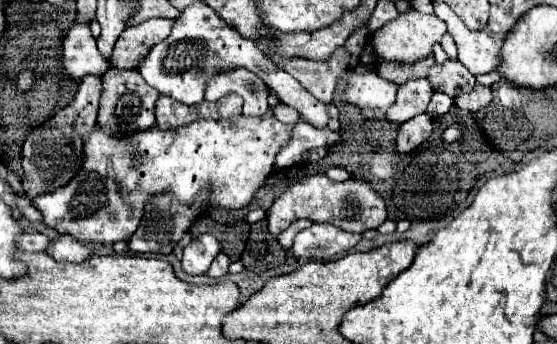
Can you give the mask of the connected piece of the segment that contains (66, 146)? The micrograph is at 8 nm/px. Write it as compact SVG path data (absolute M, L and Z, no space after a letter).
M86 75L80 81L74 99L46 123L34 127L26 137L22 145L22 187L30 199L34 195L54 191L54 187L64 187L70 177L78 173L78 167L82 165L82 135L92 131L96 125L100 91L100 75Z

